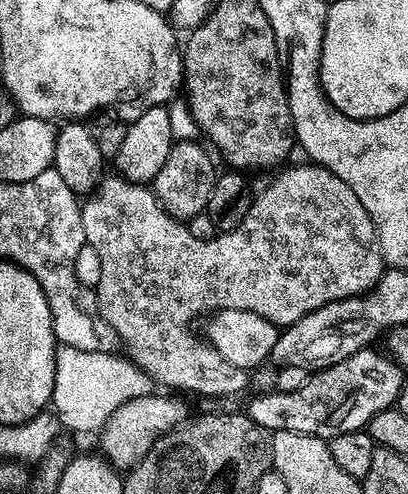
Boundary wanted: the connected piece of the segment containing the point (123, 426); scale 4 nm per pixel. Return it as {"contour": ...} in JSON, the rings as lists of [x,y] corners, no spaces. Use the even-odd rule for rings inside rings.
{"contour":[[[154,393],[129,399],[119,405],[106,420],[105,426],[99,432],[99,438],[101,438],[99,451],[114,467],[128,469],[135,466],[149,452],[151,445],[155,445],[159,436],[167,434],[173,428],[186,422],[185,403],[181,400],[184,398],[174,397],[169,393],[161,394],[165,395]],[[172,397],[177,399],[172,399]]]}

